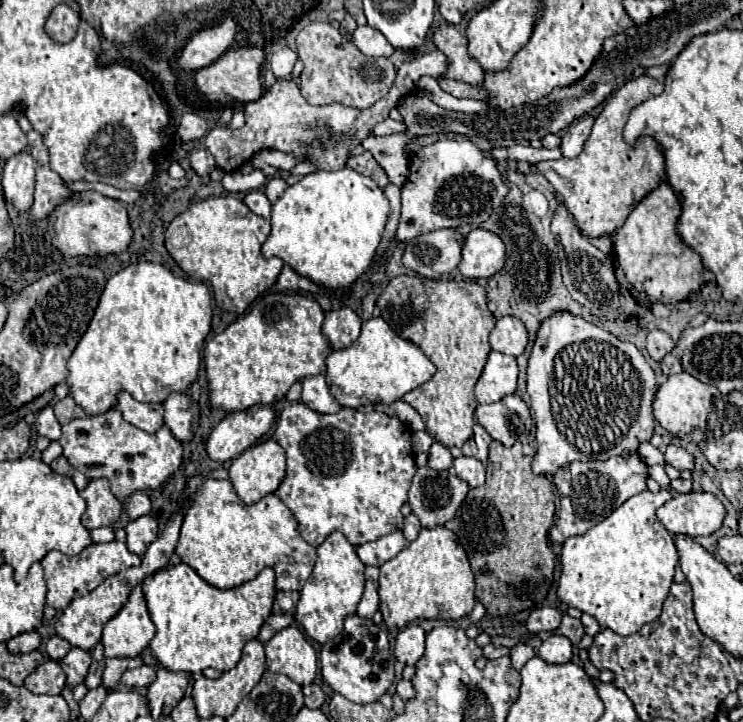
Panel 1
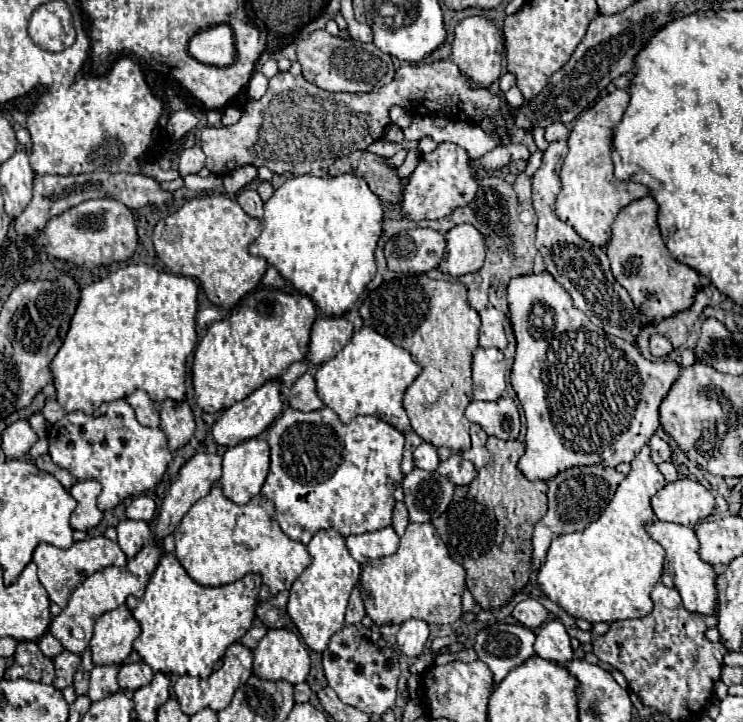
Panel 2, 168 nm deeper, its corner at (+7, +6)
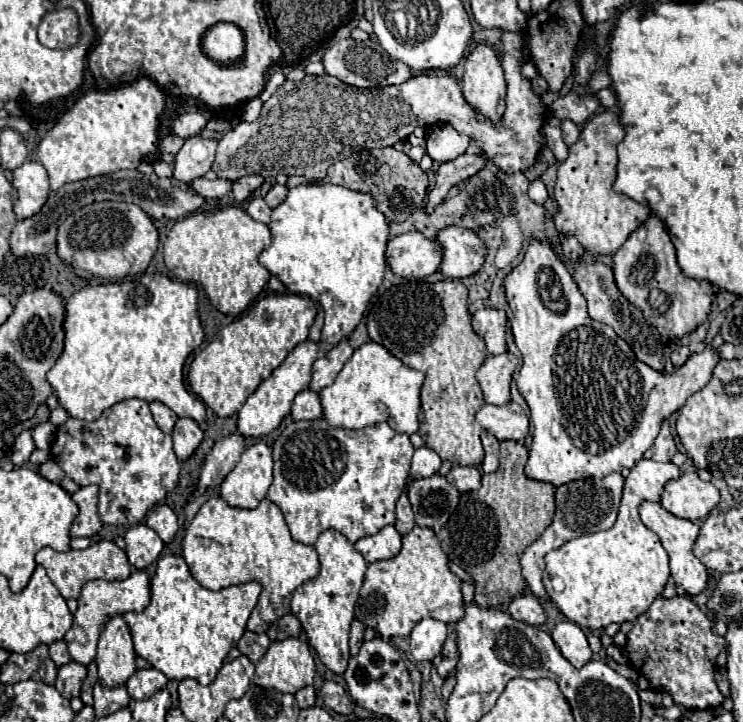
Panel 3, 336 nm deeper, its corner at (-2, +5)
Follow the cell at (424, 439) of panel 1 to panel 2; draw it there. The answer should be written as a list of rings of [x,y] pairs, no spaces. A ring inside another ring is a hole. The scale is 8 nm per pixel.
[[[362,327],[334,359],[318,367],[314,379],[318,397],[326,407],[336,411],[342,423],[350,423],[356,415],[374,415],[398,431],[408,433],[412,427],[402,407],[402,397],[406,387],[420,375],[420,371],[422,367],[412,361],[408,351],[396,347],[372,327]]]

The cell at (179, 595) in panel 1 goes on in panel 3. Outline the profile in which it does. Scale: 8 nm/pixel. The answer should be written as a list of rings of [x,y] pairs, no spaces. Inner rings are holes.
[[[163,556],[157,562],[157,570],[151,578],[151,602],[149,602],[149,606],[143,612],[127,612],[125,614],[125,622],[131,628],[137,656],[145,658],[153,668],[161,670],[171,680],[195,678],[201,684],[213,682],[219,668],[223,666],[225,656],[241,640],[245,626],[247,626],[247,620],[251,616],[251,610],[255,608],[255,604],[259,600],[261,590],[263,588],[259,582],[247,582],[247,584],[237,584],[237,586],[229,586],[229,588],[211,592],[211,590],[203,588],[191,576],[183,556]]]

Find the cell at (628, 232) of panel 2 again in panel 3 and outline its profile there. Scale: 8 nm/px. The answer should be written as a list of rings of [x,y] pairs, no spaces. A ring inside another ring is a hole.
[[[649,214],[649,218],[635,232],[631,232],[627,242],[615,252],[613,272],[621,294],[643,310],[645,318],[659,330],[663,342],[681,338],[707,320],[713,286],[681,272],[669,232],[655,214]]]

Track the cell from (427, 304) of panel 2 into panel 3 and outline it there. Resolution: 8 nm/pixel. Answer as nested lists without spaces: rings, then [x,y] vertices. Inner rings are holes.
[[[407,280],[399,286],[391,286],[377,304],[371,306],[367,330],[373,342],[385,344],[385,348],[409,368],[425,372],[421,388],[423,416],[419,414],[419,434],[425,446],[453,464],[479,466],[485,452],[475,414],[485,402],[481,386],[475,380],[475,370],[485,360],[487,350],[483,338],[473,330],[465,284],[459,280]]]

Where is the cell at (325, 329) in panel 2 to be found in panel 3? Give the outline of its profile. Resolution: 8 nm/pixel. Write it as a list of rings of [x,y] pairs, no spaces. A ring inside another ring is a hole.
[[[343,338],[337,346],[333,346],[329,352],[325,352],[323,358],[315,360],[309,388],[313,392],[319,392],[321,388],[329,386],[335,380],[335,376],[339,374],[339,370],[343,368],[343,364],[351,358],[351,354],[353,354],[353,348],[351,348],[349,340]]]

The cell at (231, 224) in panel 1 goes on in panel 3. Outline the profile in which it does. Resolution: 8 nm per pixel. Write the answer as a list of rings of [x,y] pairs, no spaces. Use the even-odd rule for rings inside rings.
[[[243,208],[197,210],[179,218],[163,240],[165,266],[183,282],[201,284],[211,304],[223,314],[241,314],[263,292],[271,274],[259,264],[259,252],[269,246],[271,232],[263,222],[253,220]]]

